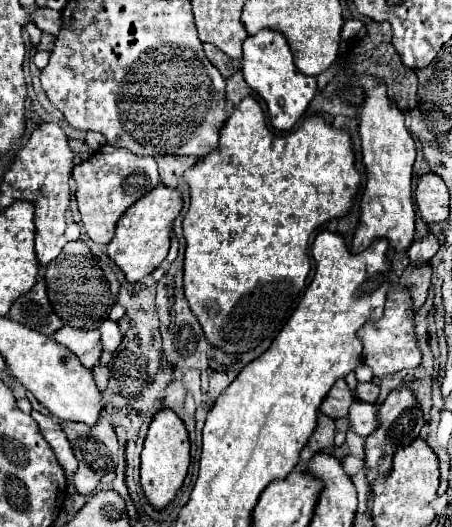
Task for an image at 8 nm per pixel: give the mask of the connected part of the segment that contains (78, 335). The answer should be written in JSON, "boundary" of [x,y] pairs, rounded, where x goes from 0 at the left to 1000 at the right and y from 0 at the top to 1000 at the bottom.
{"boundary":[[[146,617],[115,639],[142,658],[150,658],[168,677],[177,677],[190,700],[204,700],[208,689],[226,674],[226,651],[221,651],[217,624],[168,624],[168,620]]]}

